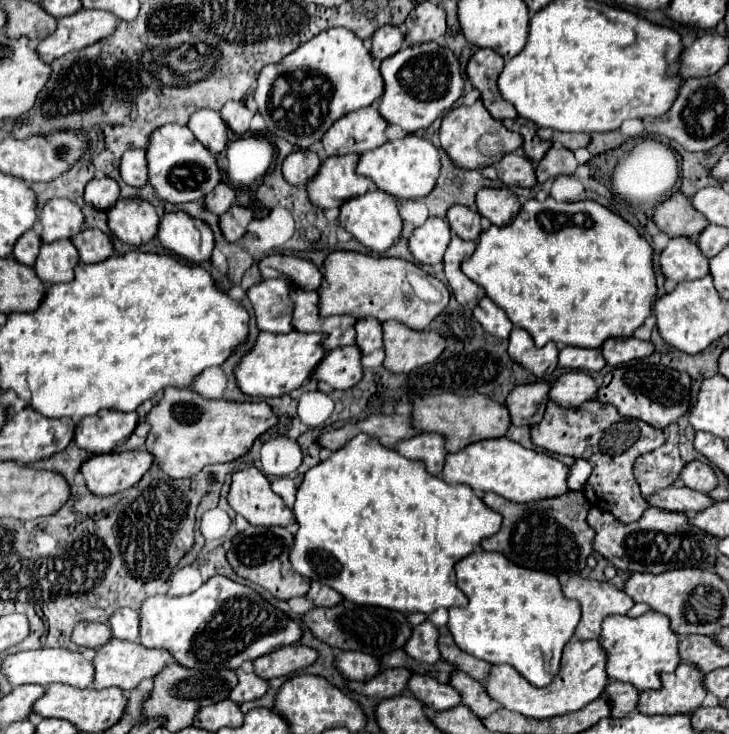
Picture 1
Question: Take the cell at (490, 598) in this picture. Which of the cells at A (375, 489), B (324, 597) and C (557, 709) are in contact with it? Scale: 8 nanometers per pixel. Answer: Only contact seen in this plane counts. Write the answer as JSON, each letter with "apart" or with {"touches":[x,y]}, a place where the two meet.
{"A":{"touches":[457,585]},"B":"apart","C":{"touches":[526,679]}}

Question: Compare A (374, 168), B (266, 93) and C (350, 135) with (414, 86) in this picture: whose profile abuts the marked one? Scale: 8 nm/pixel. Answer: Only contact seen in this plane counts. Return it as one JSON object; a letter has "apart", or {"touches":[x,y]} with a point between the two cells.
{"A":{"touches":[413,133]},"B":{"touches":[382,79]},"C":{"touches":[381,115]}}

